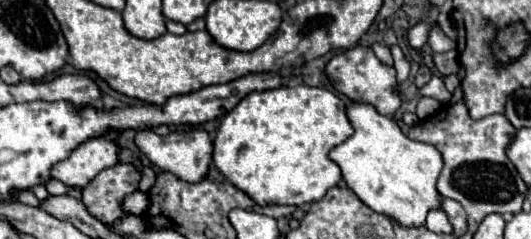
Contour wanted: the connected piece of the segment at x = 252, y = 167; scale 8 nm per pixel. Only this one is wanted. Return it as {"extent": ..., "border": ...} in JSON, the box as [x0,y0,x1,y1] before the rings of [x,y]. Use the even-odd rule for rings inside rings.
{"extent":[213,84,351,206],"border":[[[291,84],[251,92],[221,120],[213,140],[213,164],[259,206],[301,206],[321,200],[329,188],[337,186],[341,170],[327,154],[351,134],[345,104],[325,88]]]}

